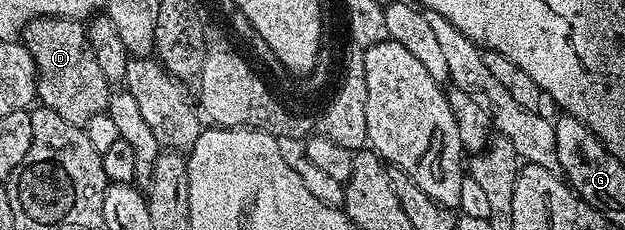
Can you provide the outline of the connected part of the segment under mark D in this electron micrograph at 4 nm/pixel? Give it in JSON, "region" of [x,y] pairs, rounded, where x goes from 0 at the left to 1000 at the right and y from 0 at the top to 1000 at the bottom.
{"region":[[[61,74],[38,117],[35,191],[56,261],[56,400],[67,470],[91,483],[98,517],[136,552],[157,491],[170,491],[181,387],[139,178],[131,87],[117,74]]]}

